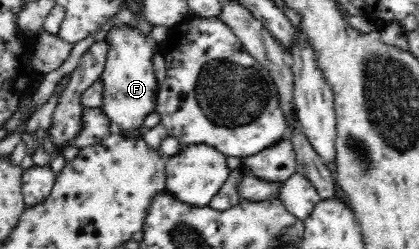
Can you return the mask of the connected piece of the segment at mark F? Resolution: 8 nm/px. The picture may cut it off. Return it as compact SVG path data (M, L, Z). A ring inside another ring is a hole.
M117 25L112 28L106 38L110 42L104 71L100 81L104 84L104 99L102 100L102 111L110 118L114 126L119 127L119 135L127 139L141 139L145 132L145 117L156 110L159 84L153 68L153 48L156 46L151 37L141 35L138 29Z

